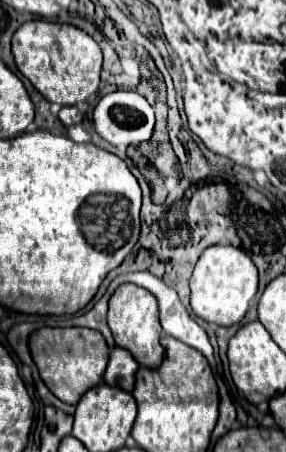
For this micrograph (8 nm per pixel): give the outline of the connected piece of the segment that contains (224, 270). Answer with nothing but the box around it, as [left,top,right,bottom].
[190,245,258,327]

